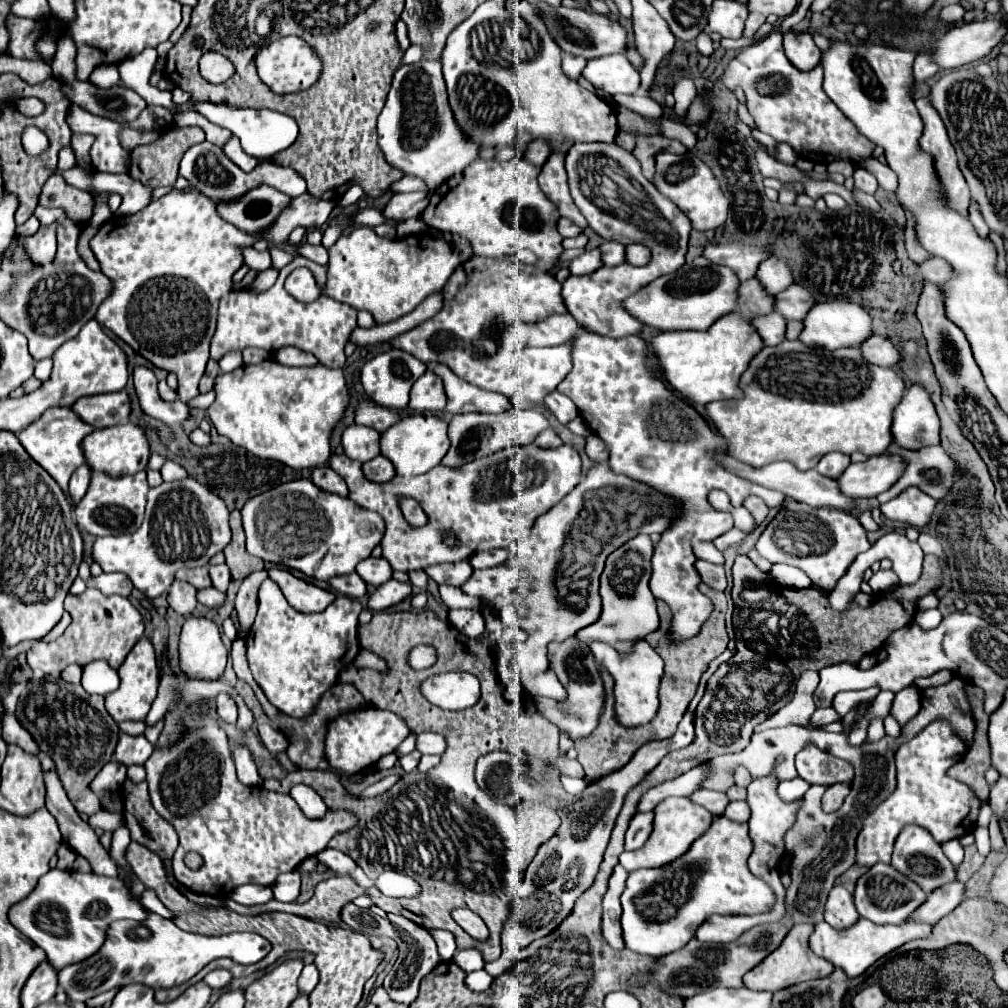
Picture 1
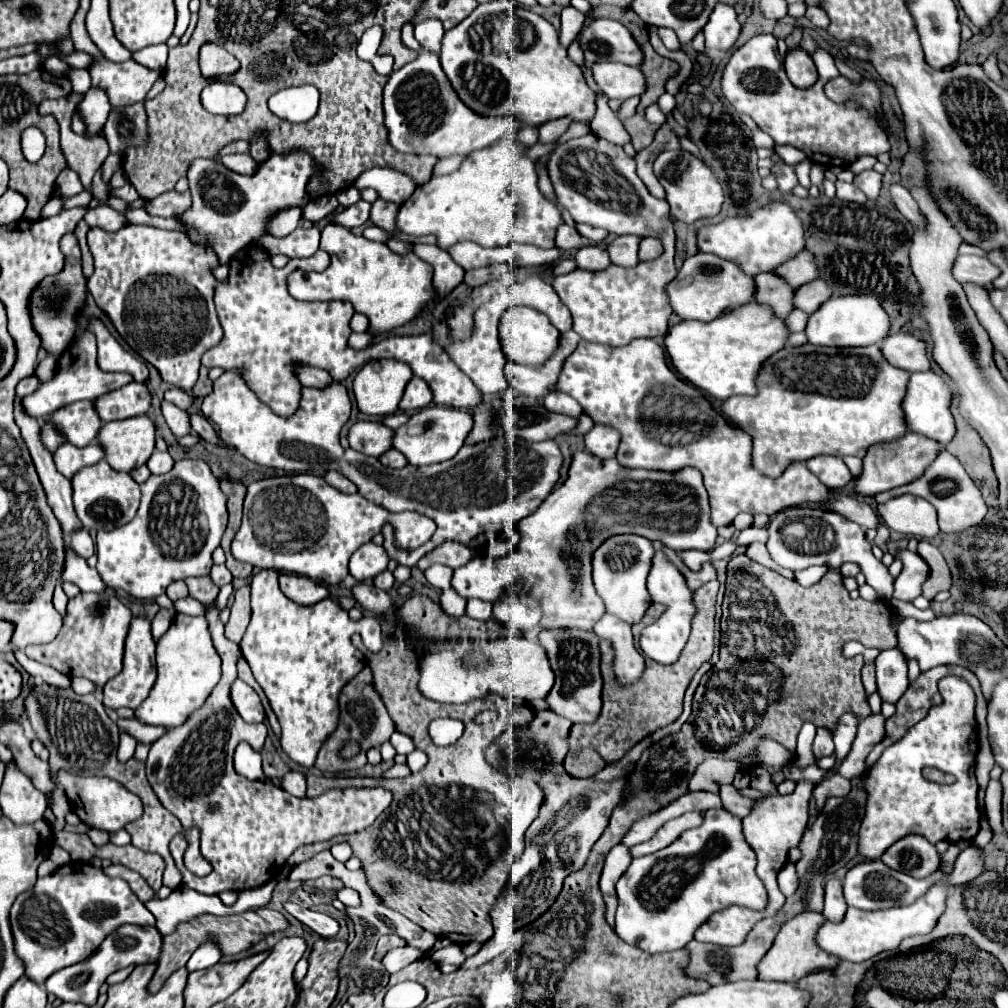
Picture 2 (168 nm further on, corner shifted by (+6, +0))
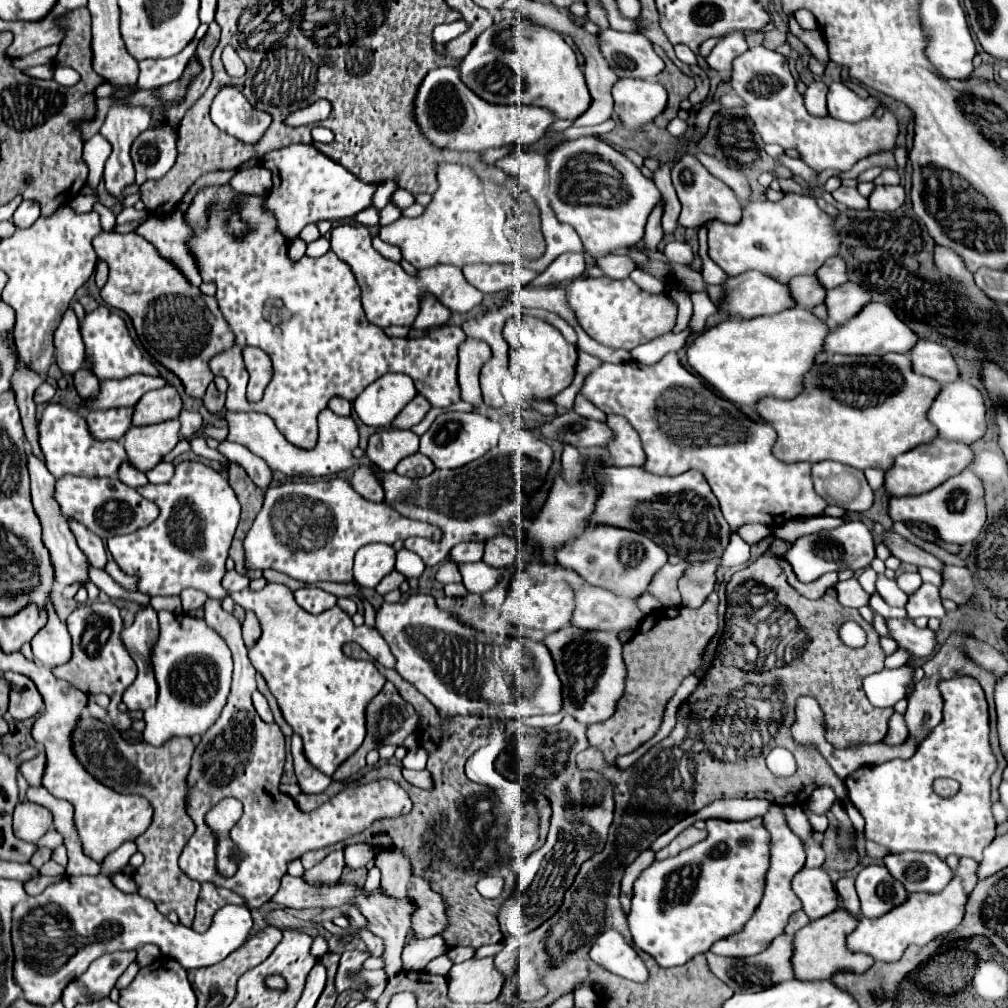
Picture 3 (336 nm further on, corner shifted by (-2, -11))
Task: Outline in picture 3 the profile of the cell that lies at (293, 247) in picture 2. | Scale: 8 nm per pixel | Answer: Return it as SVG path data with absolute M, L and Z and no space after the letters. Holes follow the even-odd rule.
M322 236L322 238L318 238L318 240L314 240L314 242L310 242L310 244L308 244L306 254L308 254L308 256L312 256L312 258L318 258L318 256L326 254L328 250L330 250L330 240Z

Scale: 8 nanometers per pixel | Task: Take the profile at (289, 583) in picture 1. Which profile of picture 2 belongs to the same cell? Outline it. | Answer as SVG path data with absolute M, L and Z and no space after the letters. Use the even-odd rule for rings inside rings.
M280 573L278 583L280 583L280 589L286 593L286 597L294 603L300 603L300 605L314 605L314 603L328 597L328 589L314 583L308 577Z

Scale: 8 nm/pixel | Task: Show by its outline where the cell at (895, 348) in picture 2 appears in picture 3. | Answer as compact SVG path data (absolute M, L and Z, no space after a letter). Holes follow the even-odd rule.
M920 340L910 352L910 360L916 374L934 378L940 384L956 382L960 376L952 352L938 342Z

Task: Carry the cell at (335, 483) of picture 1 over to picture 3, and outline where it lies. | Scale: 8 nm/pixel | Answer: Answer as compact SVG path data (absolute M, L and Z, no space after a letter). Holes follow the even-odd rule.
M358 466L350 482L352 482L354 490L360 496L364 496L366 500L372 500L372 502L382 502L384 500L382 482L378 480L376 472L370 466Z

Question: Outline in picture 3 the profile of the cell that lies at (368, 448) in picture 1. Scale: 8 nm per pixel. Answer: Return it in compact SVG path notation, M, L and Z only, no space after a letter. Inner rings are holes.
M386 428L370 436L366 456L384 472L390 472L396 468L396 464L418 452L420 436L412 430L394 430Z

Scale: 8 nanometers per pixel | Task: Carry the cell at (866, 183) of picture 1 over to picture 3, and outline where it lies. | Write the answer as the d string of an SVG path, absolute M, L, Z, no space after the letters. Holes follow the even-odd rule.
M876 186L868 202L872 210L896 210L906 202L906 192L902 186Z

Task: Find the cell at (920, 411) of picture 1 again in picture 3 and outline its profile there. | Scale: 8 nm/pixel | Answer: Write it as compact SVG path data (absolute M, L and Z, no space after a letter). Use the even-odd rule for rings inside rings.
M956 380L952 384L946 384L940 390L940 396L934 400L928 420L938 428L938 434L946 440L958 440L972 444L978 438L986 434L986 406L984 406L984 396L968 382Z

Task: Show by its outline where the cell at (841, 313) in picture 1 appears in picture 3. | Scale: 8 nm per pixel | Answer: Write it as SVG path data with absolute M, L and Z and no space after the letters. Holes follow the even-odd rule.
M870 302L864 310L854 316L850 322L832 328L826 338L826 352L830 354L888 354L900 352L908 354L918 342L918 336L896 316L896 312L888 304Z

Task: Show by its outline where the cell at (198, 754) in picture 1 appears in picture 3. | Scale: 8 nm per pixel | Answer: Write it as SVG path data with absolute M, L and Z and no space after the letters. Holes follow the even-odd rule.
M208 598L204 604L204 620L214 628L228 644L234 656L234 676L228 704L222 710L222 716L216 724L202 736L202 742L196 746L192 756L192 770L188 776L188 814L196 824L194 836L188 840L182 856L180 868L198 882L212 882L224 886L240 896L244 896L250 908L266 904L280 888L280 878L286 874L286 864L294 858L300 858L308 850L318 850L340 840L346 840L352 834L360 834L374 820L384 816L400 816L412 810L408 794L392 780L374 780L360 784L356 788L344 788L340 794L330 798L320 808L304 814L298 810L296 802L280 792L280 776L284 774L286 750L284 734L278 724L266 724L252 706L252 692L256 690L256 670L248 658L248 648L242 640L242 630L238 620L224 612L220 600ZM222 798L238 798L244 804L242 818L230 830L230 838L242 850L242 862L238 872L232 878L222 876L216 870L216 846L218 838L208 830L204 816L208 808L218 804Z

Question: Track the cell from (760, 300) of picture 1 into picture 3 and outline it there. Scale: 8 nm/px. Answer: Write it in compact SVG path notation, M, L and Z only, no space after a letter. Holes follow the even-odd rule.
M796 276L788 282L788 286L796 304L808 310L818 306L818 302L822 302L826 296L826 290L816 276Z

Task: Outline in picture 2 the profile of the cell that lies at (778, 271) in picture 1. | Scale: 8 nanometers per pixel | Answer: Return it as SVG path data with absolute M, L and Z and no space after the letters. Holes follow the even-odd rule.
M808 251L796 253L796 257L792 257L790 261L784 261L784 265L778 265L772 271L780 273L780 277L784 277L784 281L788 281L792 287L804 285L804 283L816 279L816 275L818 275L814 257Z

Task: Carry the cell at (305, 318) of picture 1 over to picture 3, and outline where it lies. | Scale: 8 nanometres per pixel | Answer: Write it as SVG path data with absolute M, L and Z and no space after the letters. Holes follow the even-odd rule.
M230 184L206 186L194 196L188 210L184 212L184 220L192 228L192 236L186 242L188 250L196 260L202 280L216 284L218 308L236 336L234 348L218 352L212 358L212 372L216 376L224 376L230 382L230 388L226 392L228 396L226 408L232 412L268 414L288 442L292 442L298 448L310 450L317 443L318 412L328 406L328 398L340 396L352 402L368 384L372 384L374 380L378 380L388 372L402 372L410 376L416 384L418 394L424 396L432 406L448 408L450 404L458 402L460 400L456 376L458 346L466 340L462 328L444 324L440 328L432 328L420 338L386 336L382 328L366 320L356 276L352 268L348 268L348 264L344 264L344 260L340 260L332 250L320 258L302 256L300 260L290 260L288 240L276 228L276 218L272 216L272 212L264 208L264 200L266 196L248 196L234 192ZM236 210L240 214L240 220L248 224L248 232L244 236L234 236L228 232L228 220L232 214L236 214ZM246 346L262 348L266 354L270 354L274 364L274 378L258 404L250 404L244 396L248 386L248 370L242 360L242 350Z

